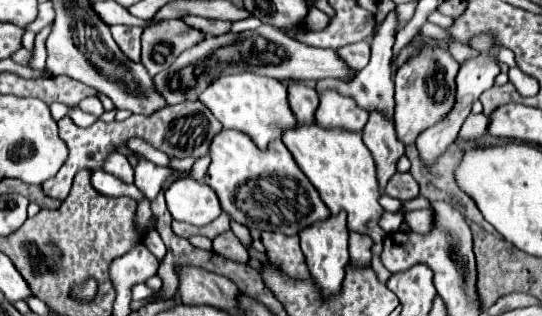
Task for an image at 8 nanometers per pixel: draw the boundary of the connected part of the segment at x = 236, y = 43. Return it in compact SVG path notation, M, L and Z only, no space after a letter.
M260 26L256 30L240 32L240 34L224 34L224 36L206 36L202 44L192 46L190 50L182 52L176 62L162 70L162 74L156 74L154 88L160 96L164 96L166 104L180 104L184 100L198 100L198 96L220 76L228 74L258 74L258 76L270 76L280 82L308 82L308 80L322 80L322 78L342 78L350 80L356 76L356 70L350 68L336 50L324 50L314 48L308 44L302 44L288 34L274 30L272 26Z

